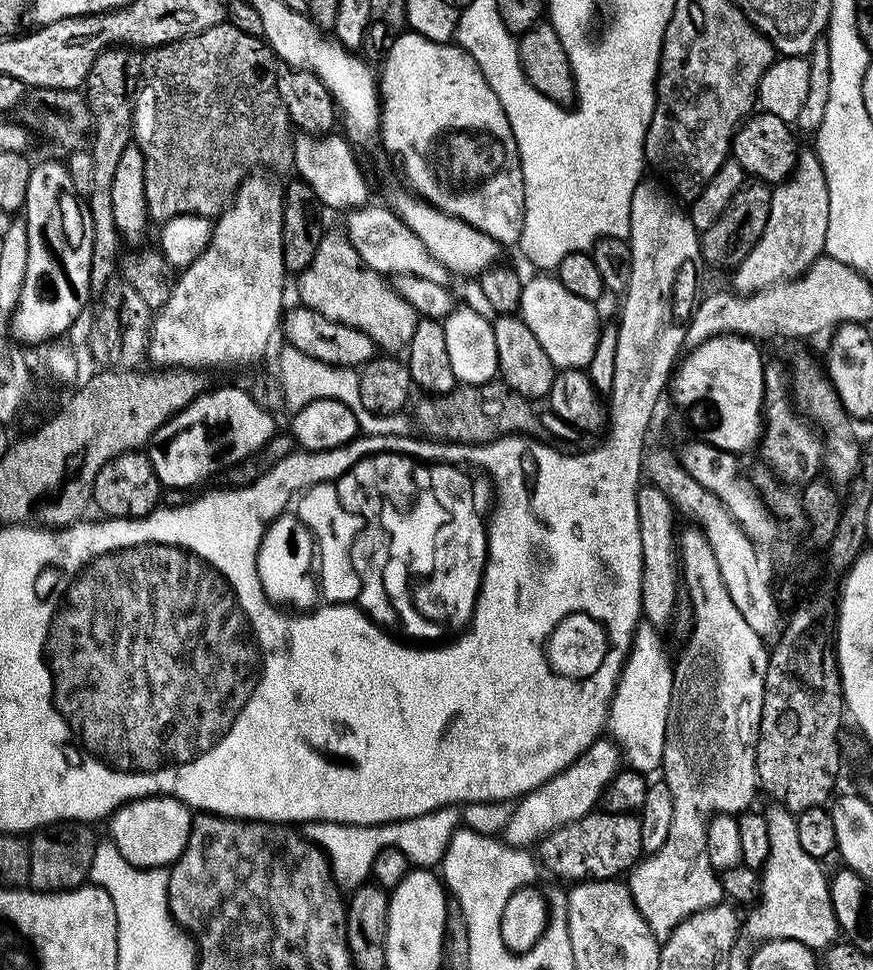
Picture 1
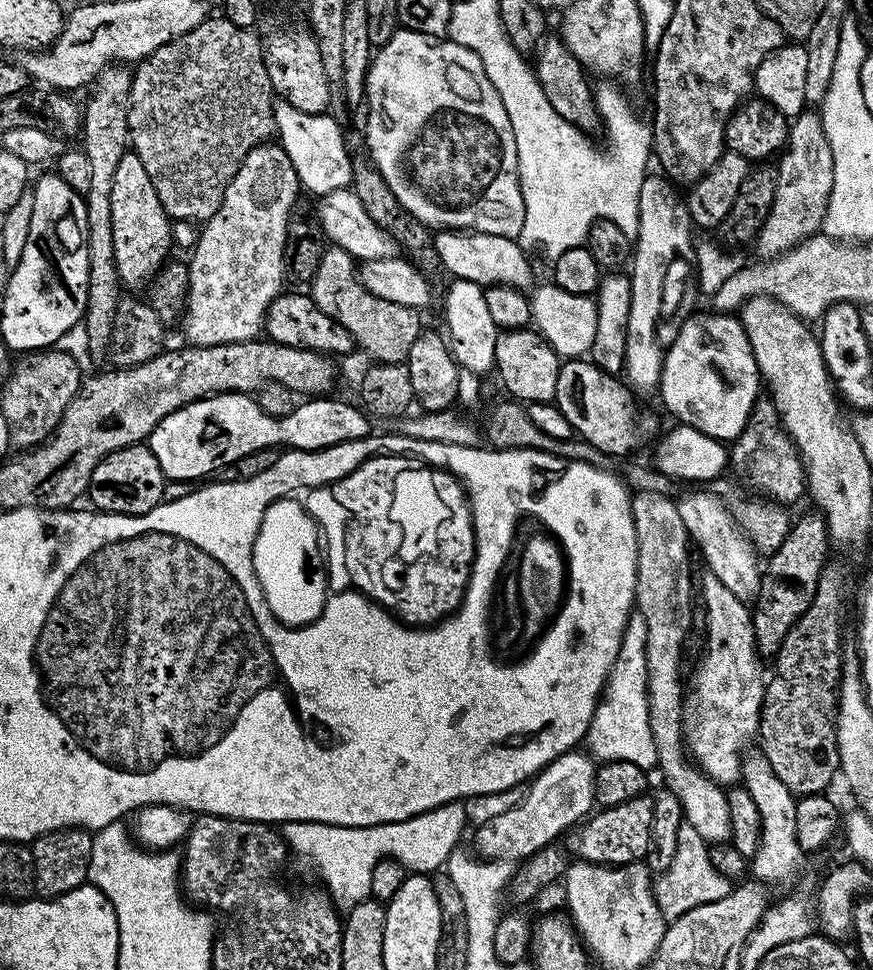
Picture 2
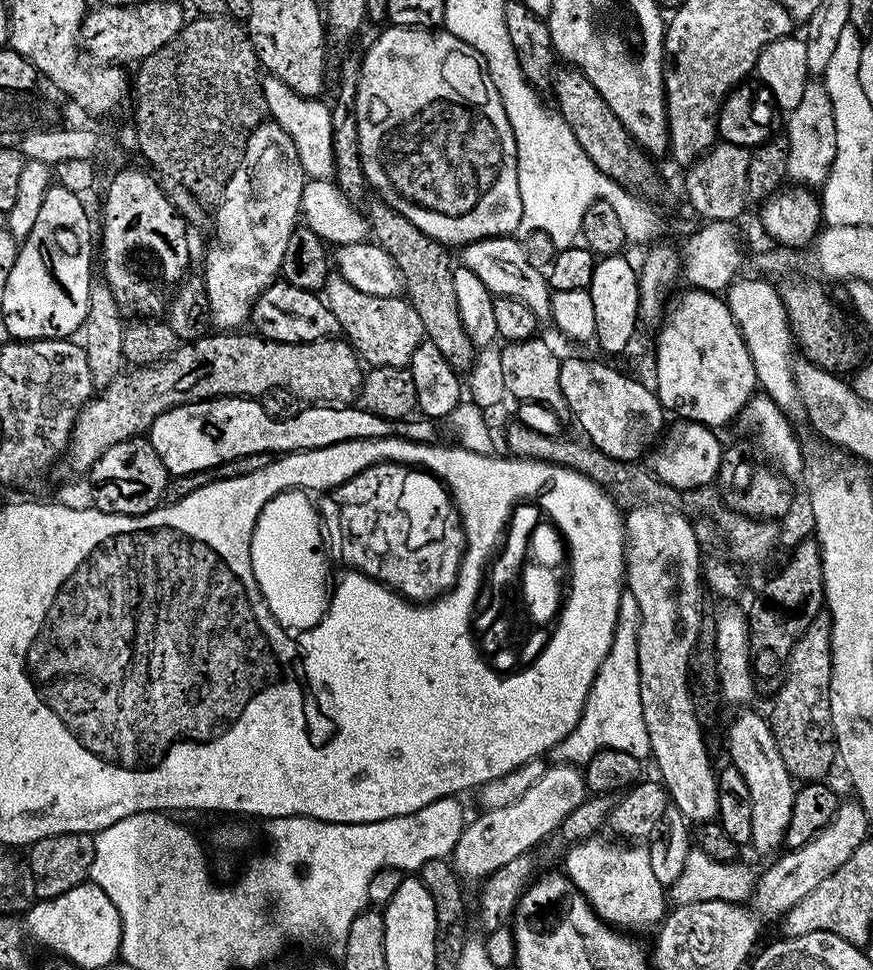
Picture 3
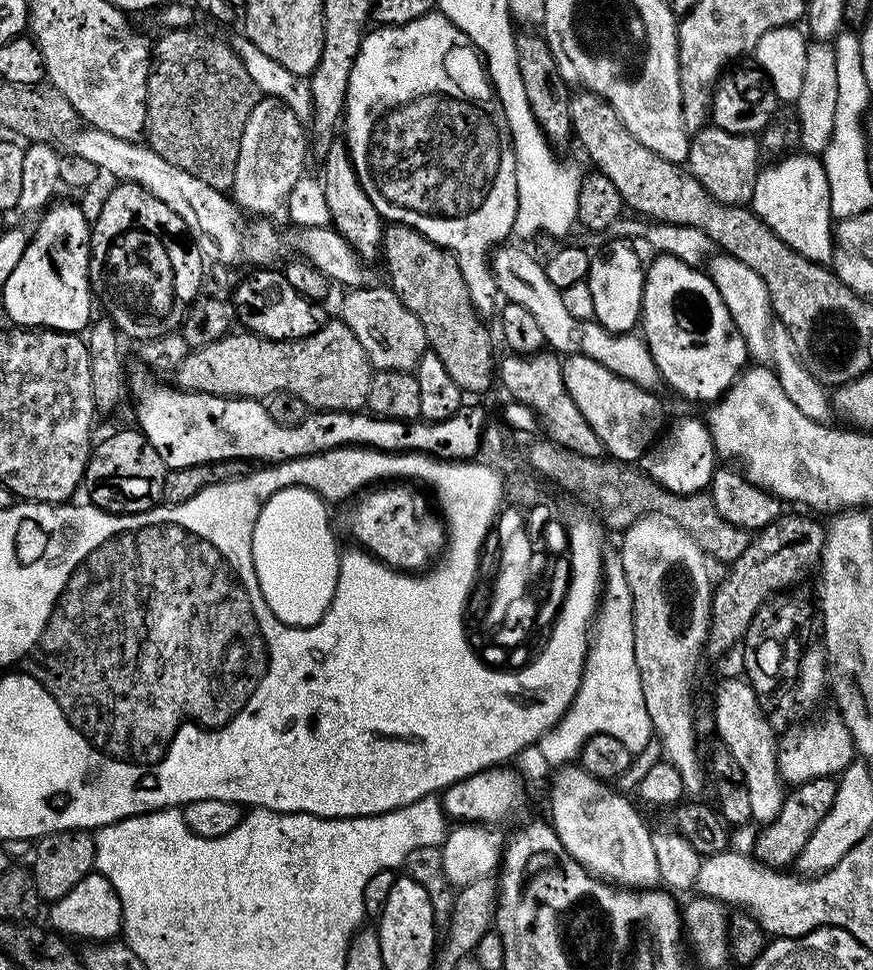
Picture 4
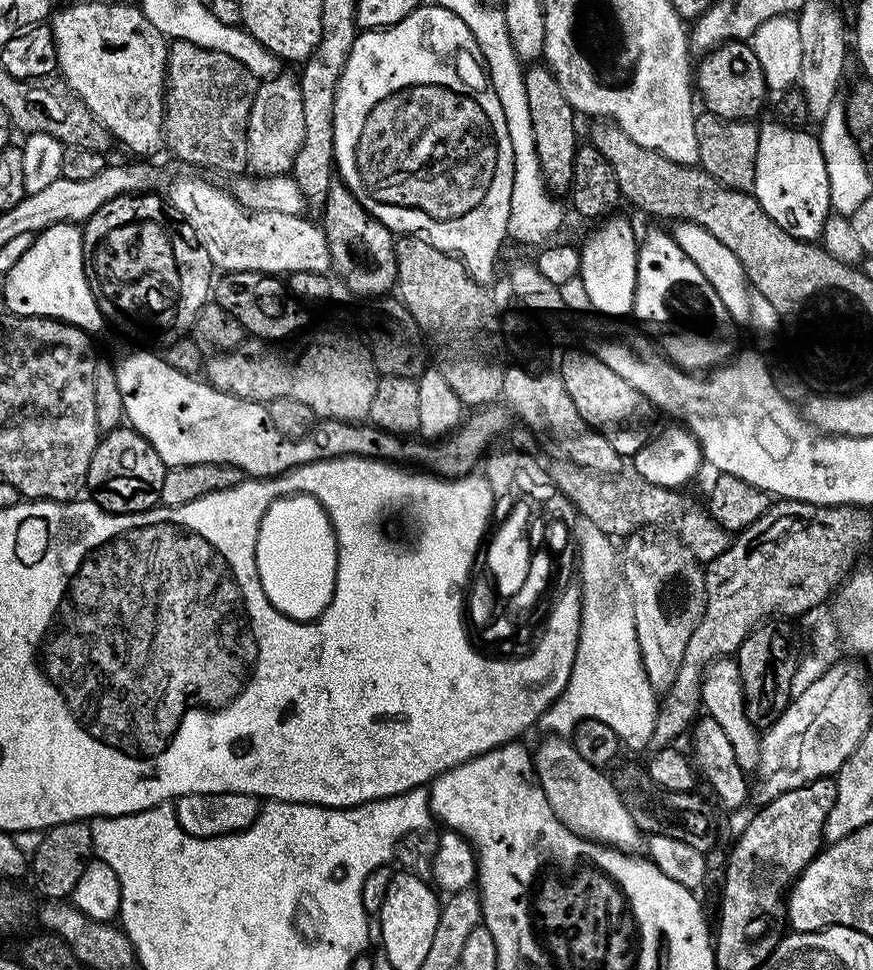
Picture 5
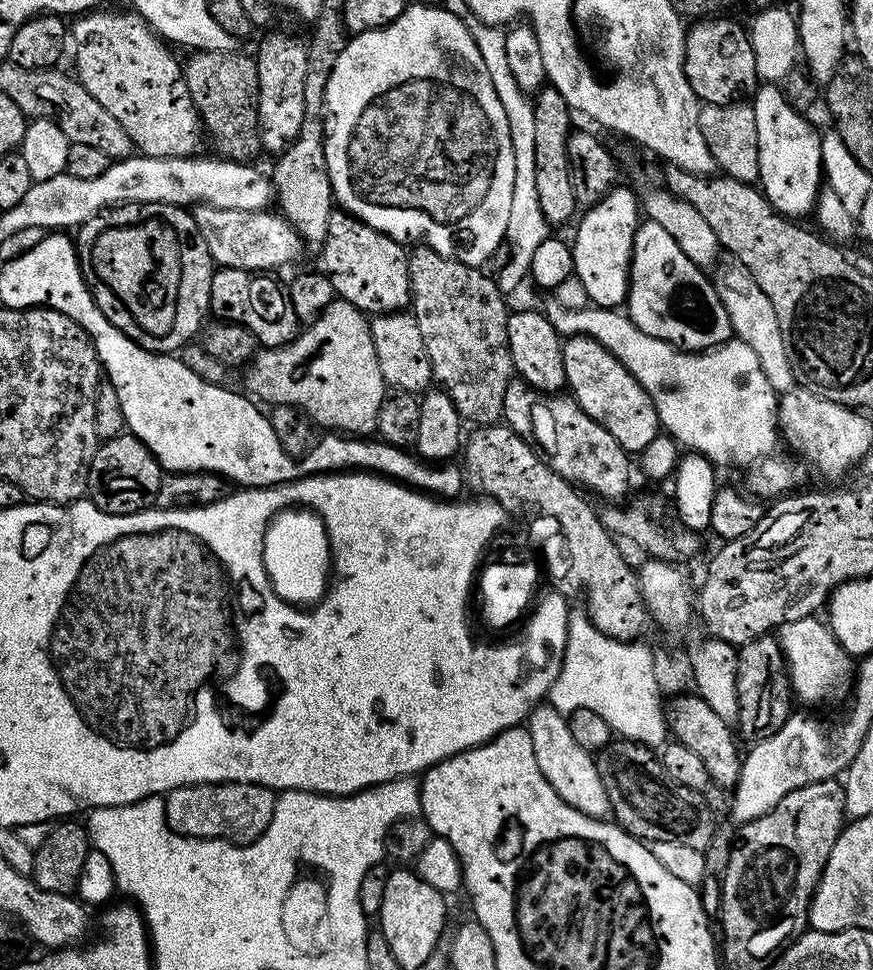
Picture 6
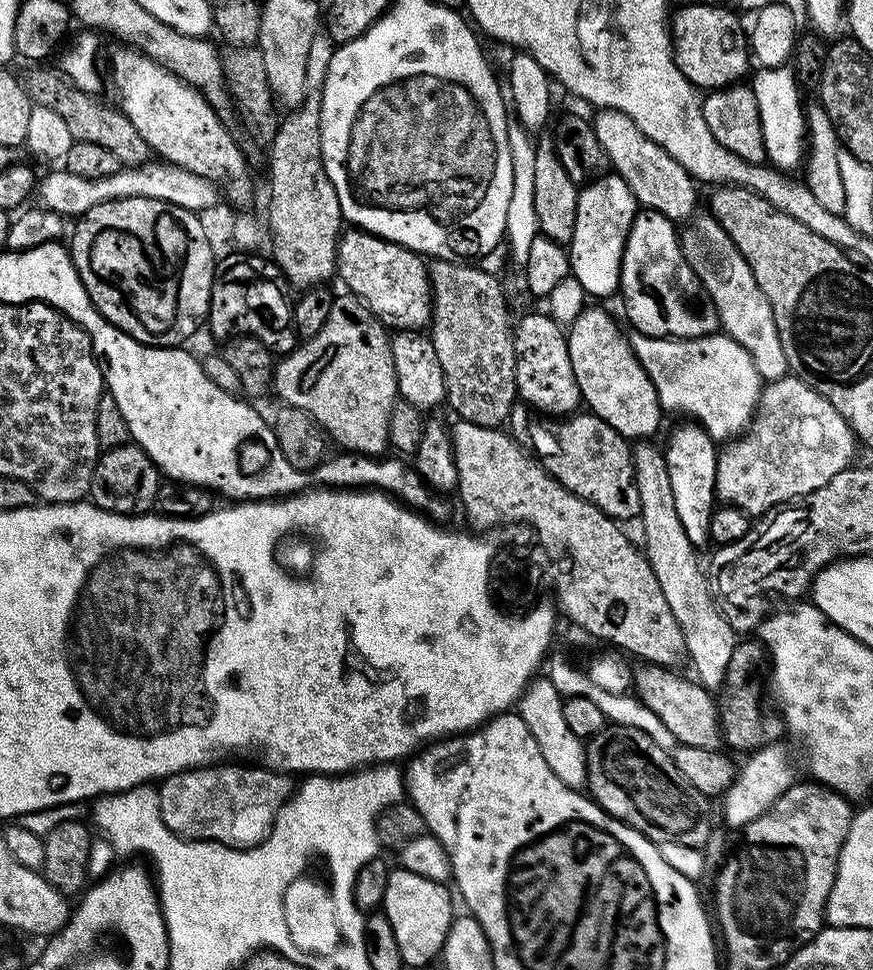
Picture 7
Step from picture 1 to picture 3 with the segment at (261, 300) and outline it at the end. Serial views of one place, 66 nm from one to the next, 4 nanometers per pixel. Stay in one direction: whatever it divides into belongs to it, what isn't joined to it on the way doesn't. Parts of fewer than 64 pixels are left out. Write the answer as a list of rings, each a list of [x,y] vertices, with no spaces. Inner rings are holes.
[[[265,122],[257,126],[246,142],[242,162],[238,170],[226,182],[224,194],[218,201],[220,209],[216,212],[216,232],[220,235],[220,244],[208,252],[204,260],[204,294],[208,298],[208,311],[213,325],[220,330],[236,330],[252,314],[252,304],[266,290],[272,281],[280,276],[282,254],[290,242],[290,234],[298,227],[300,216],[300,199],[306,183],[302,162],[290,134],[275,122]]]

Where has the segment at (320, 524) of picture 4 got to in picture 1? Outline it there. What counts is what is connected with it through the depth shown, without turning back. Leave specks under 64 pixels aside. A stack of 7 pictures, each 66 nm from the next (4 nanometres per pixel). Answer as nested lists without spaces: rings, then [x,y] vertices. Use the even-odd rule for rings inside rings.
[[[292,514],[275,518],[263,536],[258,556],[259,581],[268,600],[286,608],[292,606],[294,608],[291,609],[300,612],[313,609],[320,598],[315,566],[316,543],[309,529],[301,523],[299,517]]]

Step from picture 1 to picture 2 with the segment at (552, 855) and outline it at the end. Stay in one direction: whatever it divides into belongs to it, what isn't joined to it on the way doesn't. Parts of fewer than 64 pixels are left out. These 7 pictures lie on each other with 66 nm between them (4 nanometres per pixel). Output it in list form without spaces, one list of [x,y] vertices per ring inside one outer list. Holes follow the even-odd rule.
[[[645,794],[613,808],[600,808],[575,829],[572,848],[581,861],[605,866],[623,866],[643,861],[648,854],[650,822],[654,816],[652,796]]]

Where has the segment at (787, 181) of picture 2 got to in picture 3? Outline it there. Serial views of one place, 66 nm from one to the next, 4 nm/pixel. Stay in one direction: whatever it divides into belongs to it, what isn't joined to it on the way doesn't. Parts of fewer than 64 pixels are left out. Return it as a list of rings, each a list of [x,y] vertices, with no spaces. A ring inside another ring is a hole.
[[[809,79],[806,90],[802,90],[802,98],[798,106],[787,113],[788,129],[786,135],[789,142],[789,164],[787,179],[797,180],[800,186],[823,186],[834,162],[834,154],[838,146],[838,134],[834,130],[834,106],[830,102],[830,94],[819,79]]]

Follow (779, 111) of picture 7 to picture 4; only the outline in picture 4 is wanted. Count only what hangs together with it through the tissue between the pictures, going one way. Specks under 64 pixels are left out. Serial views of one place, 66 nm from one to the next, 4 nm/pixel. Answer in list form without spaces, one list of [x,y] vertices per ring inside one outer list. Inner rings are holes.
[[[793,152],[773,164],[775,165],[770,168],[763,167],[756,176],[754,194],[750,201],[752,211],[780,241],[786,242],[796,253],[824,267],[831,267],[836,249],[833,232],[834,217],[830,206],[829,179],[826,178],[823,161],[811,153]]]

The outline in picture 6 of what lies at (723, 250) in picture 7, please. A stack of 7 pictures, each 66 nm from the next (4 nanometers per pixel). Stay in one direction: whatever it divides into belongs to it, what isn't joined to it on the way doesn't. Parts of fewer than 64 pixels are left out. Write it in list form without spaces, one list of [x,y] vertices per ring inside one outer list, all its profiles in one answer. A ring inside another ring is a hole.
[[[728,258],[728,261],[722,264],[715,269],[717,272],[716,276],[714,275],[714,283],[718,298],[722,298],[722,306],[726,306],[726,314],[730,314],[735,339],[746,342],[746,346],[750,346],[750,350],[758,354],[762,374],[766,374],[766,382],[770,382],[777,394],[790,391],[794,386],[794,377],[792,368],[788,365],[786,342],[782,342],[782,330],[778,326],[774,306],[770,306],[770,298],[762,294],[762,286],[754,282],[750,270],[739,260]]]

